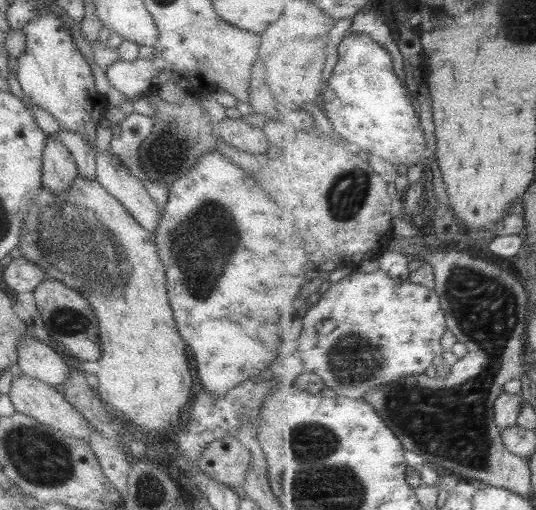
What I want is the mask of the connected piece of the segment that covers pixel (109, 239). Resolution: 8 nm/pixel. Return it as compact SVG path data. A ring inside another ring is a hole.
M78 175L72 180L72 184L70 184L70 187L65 192L52 192L52 190L48 190L46 186L42 185L37 197L32 198L32 204L30 204L30 207L26 210L26 214L24 214L24 226L22 226L22 234L20 234L19 249L26 259L30 259L32 263L36 263L38 267L44 269L48 278L61 281L64 285L68 285L68 287L79 291L80 295L83 295L90 305L92 305L91 307L94 309L99 322L99 335L102 347L102 355L98 360L100 371L97 375L100 383L100 386L97 388L98 395L102 398L102 401L108 404L112 411L122 415L129 423L144 427L146 431L155 435L162 436L167 431L173 429L174 426L182 425L182 409L184 409L184 406L190 400L192 371L188 367L186 345L184 345L182 337L178 335L178 327L174 323L174 315L172 315L173 311L168 298L164 264L158 255L158 246L156 246L154 235L147 229L144 229L132 217L132 214L100 185L98 180L90 180Z

